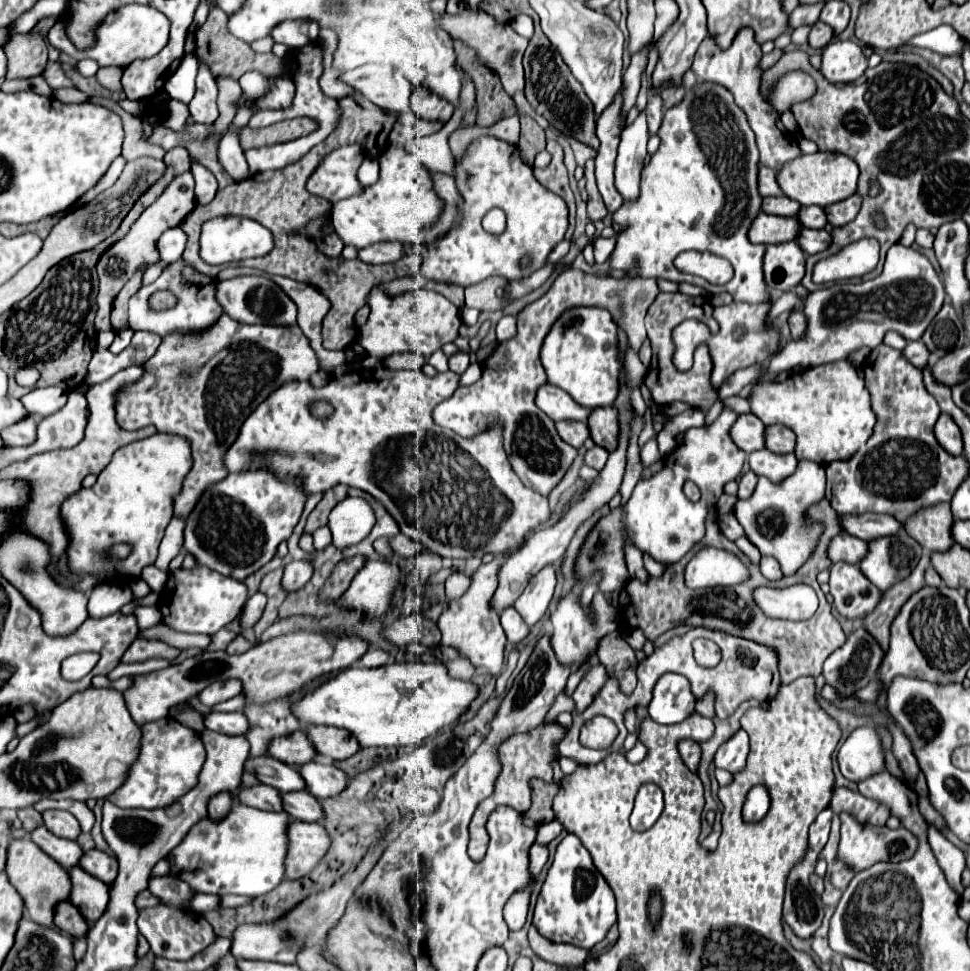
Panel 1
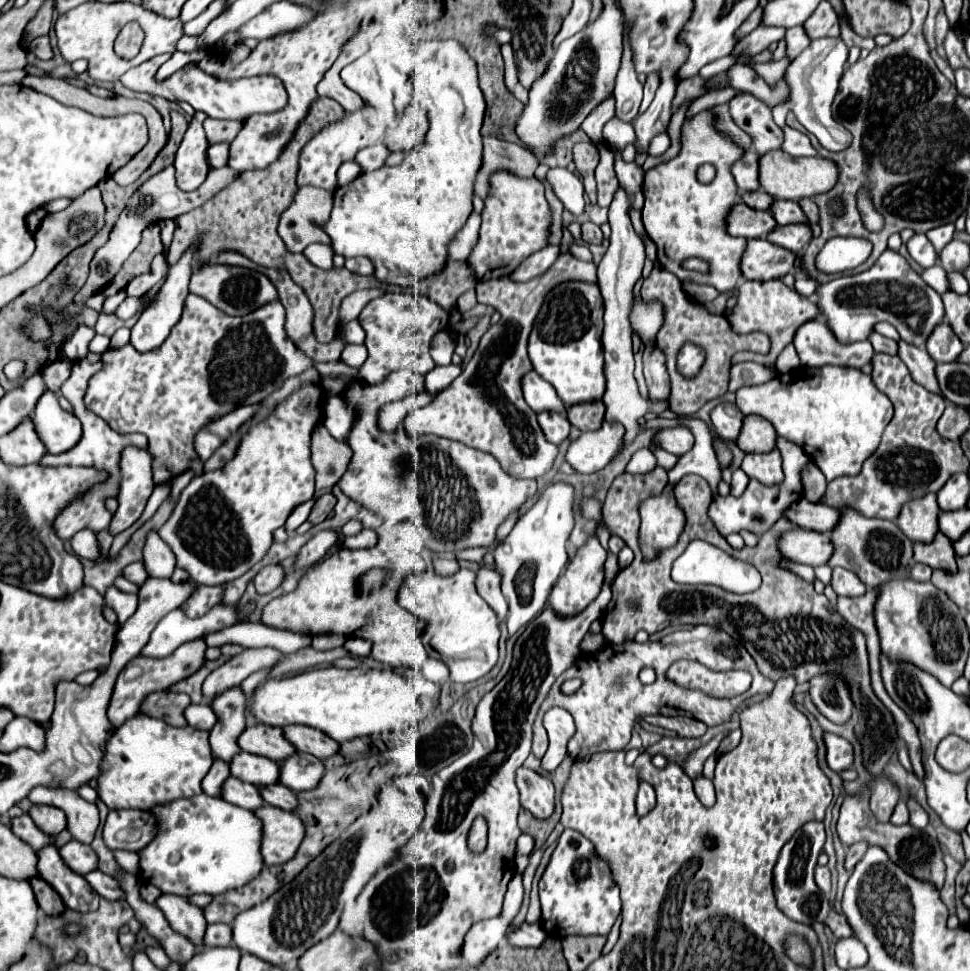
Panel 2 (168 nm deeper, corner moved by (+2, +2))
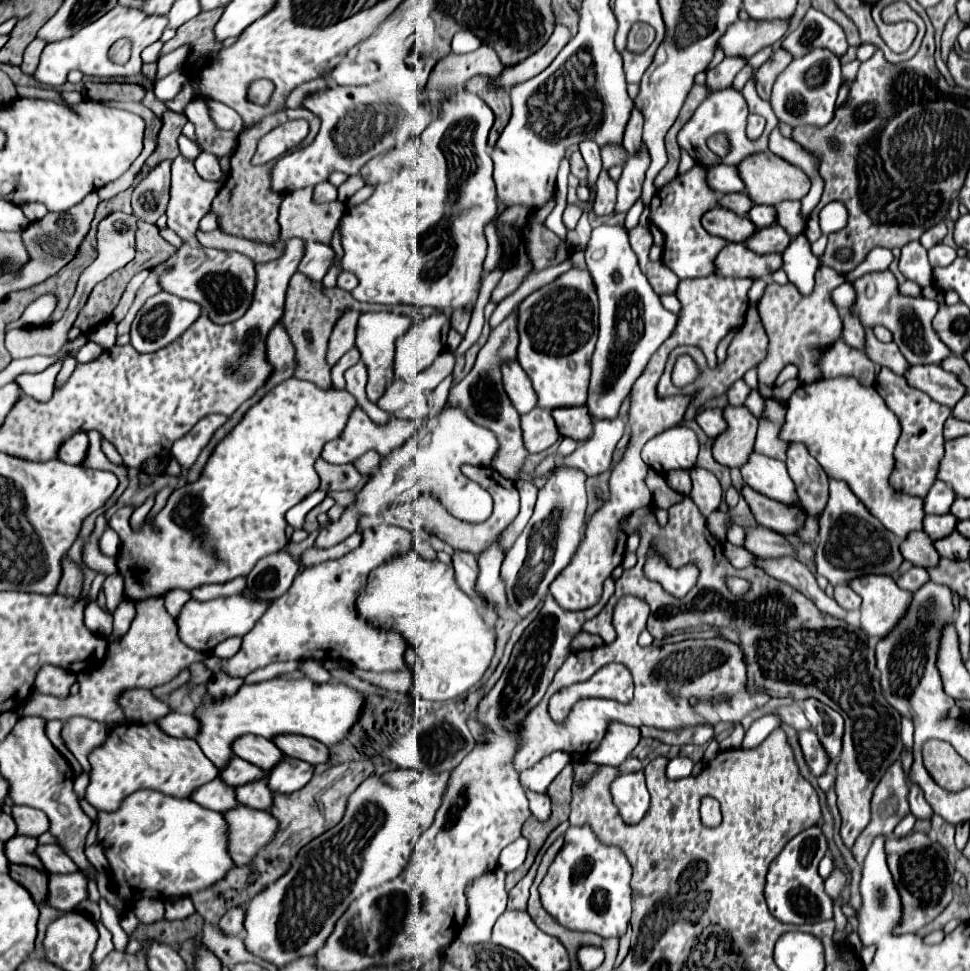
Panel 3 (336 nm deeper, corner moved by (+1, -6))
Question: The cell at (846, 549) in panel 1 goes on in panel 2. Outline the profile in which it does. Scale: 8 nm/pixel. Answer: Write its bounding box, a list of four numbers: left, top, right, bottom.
[777,530,833,566]

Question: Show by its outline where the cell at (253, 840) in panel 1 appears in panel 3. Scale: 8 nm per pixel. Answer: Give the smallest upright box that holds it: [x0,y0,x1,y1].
[98,792,236,900]

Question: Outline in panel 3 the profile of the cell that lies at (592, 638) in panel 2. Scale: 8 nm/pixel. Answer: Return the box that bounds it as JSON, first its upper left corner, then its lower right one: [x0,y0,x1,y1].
[570,632,604,652]

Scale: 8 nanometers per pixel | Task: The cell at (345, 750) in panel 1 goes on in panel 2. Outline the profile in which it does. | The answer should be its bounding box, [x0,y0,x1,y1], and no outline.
[283,724,339,760]

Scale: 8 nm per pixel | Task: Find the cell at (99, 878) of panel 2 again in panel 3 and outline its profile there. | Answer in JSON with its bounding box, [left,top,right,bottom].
[48,872,88,912]

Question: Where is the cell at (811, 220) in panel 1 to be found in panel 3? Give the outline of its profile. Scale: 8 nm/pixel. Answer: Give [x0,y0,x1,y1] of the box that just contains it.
[748,206,778,228]

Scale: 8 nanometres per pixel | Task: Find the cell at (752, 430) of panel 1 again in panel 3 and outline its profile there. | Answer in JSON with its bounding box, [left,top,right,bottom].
[696,408,728,438]

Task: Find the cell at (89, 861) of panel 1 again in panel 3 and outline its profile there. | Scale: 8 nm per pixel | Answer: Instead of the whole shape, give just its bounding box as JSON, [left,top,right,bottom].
[36,844,80,874]

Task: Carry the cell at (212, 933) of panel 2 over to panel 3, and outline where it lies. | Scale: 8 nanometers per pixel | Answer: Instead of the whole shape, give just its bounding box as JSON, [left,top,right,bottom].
[218,908,244,936]

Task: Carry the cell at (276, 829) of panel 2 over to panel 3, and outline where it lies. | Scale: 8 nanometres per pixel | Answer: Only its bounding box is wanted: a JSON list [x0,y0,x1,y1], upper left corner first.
[224,806,280,866]

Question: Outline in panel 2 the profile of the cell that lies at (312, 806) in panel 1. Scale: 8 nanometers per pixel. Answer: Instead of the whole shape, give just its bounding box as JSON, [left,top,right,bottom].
[259,782,297,810]

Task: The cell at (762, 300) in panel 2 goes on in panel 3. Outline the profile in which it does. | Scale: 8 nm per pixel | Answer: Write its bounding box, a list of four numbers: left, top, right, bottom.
[756,268,846,388]

